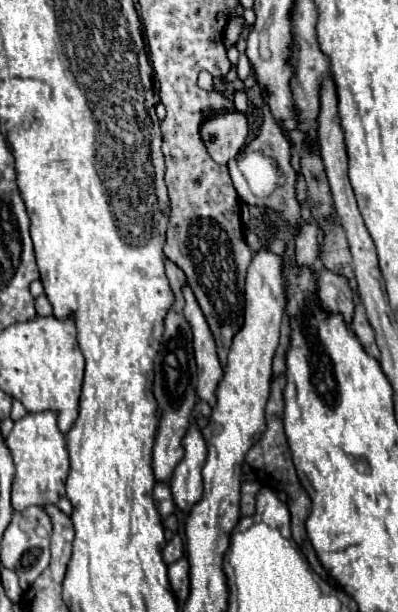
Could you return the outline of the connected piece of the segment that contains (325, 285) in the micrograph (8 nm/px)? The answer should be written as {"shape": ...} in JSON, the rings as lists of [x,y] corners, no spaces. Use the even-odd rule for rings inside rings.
{"shape":[[[318,269],[318,297],[330,313],[342,313],[346,323],[350,325],[354,303],[352,303],[352,291],[344,277],[338,277],[326,269]]]}

